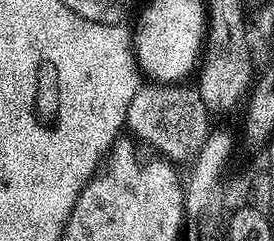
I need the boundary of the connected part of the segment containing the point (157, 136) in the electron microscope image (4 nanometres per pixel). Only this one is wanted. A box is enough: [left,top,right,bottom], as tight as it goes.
[126,84,213,164]

